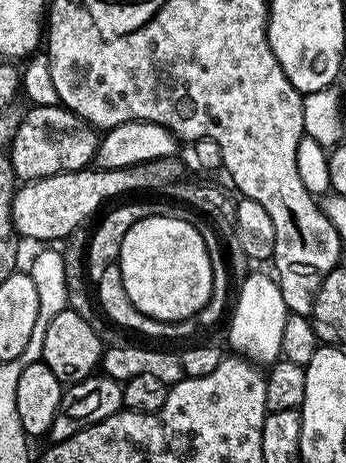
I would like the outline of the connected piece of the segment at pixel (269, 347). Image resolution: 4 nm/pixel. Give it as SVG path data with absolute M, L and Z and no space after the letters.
M249 274L238 288L239 300L236 303L234 300L233 310L230 312L231 343L236 347L232 348L256 365L270 365L280 358L281 333L285 333L285 321L289 314L278 282L268 275Z

